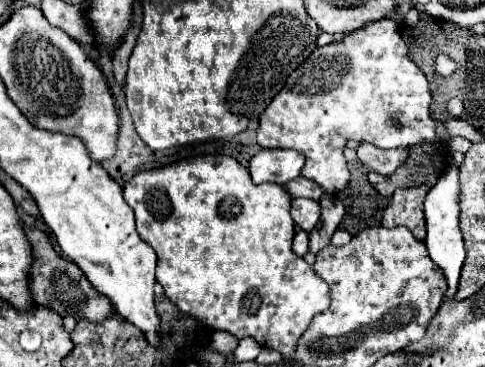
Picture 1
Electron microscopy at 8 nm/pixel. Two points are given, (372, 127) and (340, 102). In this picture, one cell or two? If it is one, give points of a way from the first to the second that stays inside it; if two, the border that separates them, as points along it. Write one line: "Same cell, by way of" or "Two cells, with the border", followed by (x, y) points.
Same cell, by way of (352, 119)

